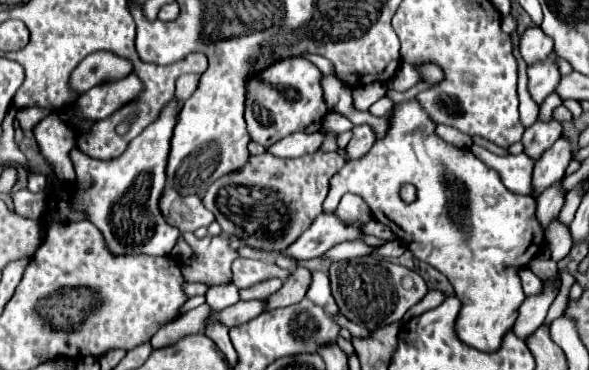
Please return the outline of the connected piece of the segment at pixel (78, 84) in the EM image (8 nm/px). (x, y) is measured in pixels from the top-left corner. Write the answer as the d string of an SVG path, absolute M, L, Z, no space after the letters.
M112 51L90 53L70 75L72 91L82 95L86 89L98 85L104 79L122 79L132 71L132 63L114 55Z

